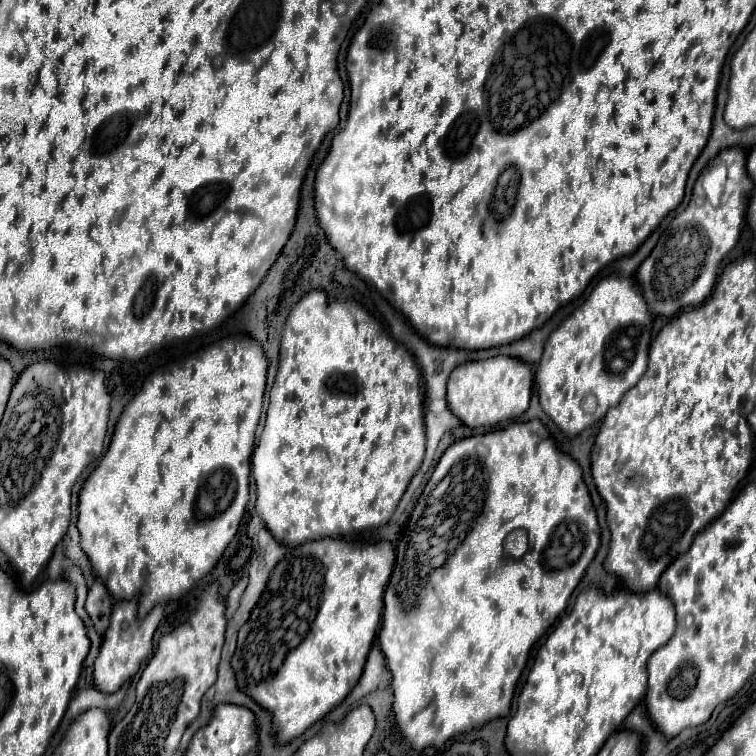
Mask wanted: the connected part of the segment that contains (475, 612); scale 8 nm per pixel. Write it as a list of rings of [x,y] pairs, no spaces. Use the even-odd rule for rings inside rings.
[[[541,420],[511,424],[505,430],[463,438],[463,440],[453,442],[443,452],[435,472],[431,474],[423,494],[419,496],[419,502],[417,502],[415,510],[411,512],[411,518],[397,542],[397,562],[395,562],[395,570],[391,574],[391,584],[387,586],[387,592],[385,592],[383,624],[381,624],[381,632],[379,632],[381,650],[385,654],[385,662],[387,662],[389,670],[393,674],[393,718],[395,718],[397,728],[407,738],[407,742],[413,750],[423,750],[427,746],[441,746],[449,738],[453,738],[461,732],[467,732],[471,728],[479,728],[479,726],[487,724],[489,720],[505,716],[509,712],[513,690],[515,690],[515,684],[527,664],[529,650],[547,632],[547,624],[551,628],[553,622],[561,616],[571,592],[577,588],[587,566],[595,558],[597,548],[599,548],[599,524],[597,524],[595,508],[591,504],[587,486],[581,476],[581,468],[569,454],[565,454],[557,448],[555,440],[551,438],[549,430],[545,428],[545,424]],[[517,528],[523,528],[529,534],[529,550],[519,560],[515,560],[503,552],[505,536]],[[429,564],[441,564],[441,568],[435,568],[433,572],[429,572]]]

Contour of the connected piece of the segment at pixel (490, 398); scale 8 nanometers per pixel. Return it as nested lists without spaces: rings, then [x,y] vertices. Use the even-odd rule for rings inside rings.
[[[495,356],[457,366],[447,382],[447,404],[465,426],[495,426],[503,420],[521,416],[529,406],[531,390],[533,372],[529,364],[509,356]]]

